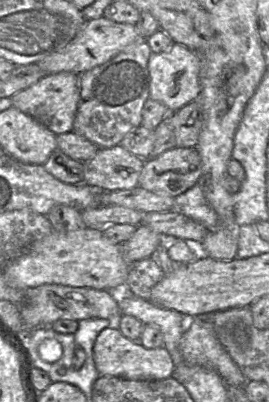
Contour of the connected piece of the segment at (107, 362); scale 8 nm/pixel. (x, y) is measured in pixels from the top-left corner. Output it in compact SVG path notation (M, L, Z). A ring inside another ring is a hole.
M116 324L103 329L98 334L93 346L93 358L100 376L127 380L163 380L172 377L175 370L171 355L164 346L147 349L139 341L125 337Z

